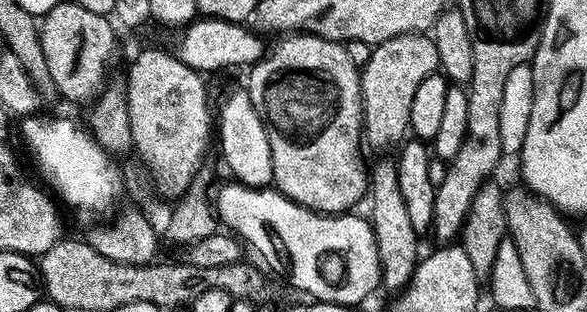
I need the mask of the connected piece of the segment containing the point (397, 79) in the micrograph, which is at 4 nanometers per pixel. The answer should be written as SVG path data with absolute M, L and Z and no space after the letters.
M413 35L395 37L386 43L375 46L371 50L372 58L368 66L363 66L360 78L360 90L364 96L364 136L363 144L368 145L376 153L384 153L387 149L395 150L409 136L412 128L410 111L414 108L414 95L418 95L418 87L430 79L430 75L441 72L438 47L431 36Z

